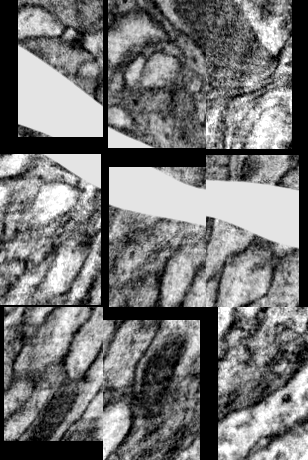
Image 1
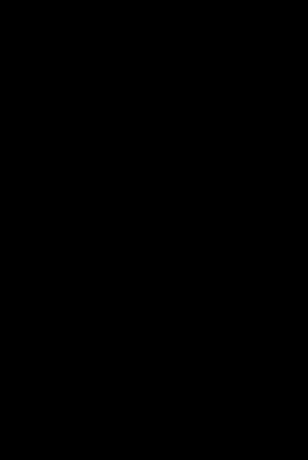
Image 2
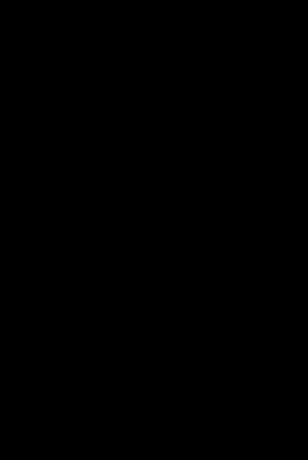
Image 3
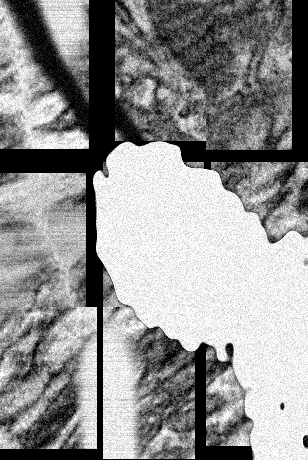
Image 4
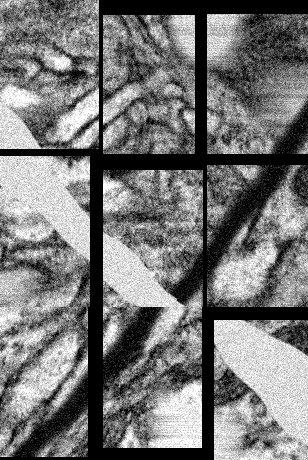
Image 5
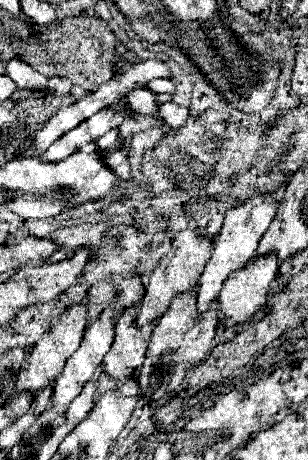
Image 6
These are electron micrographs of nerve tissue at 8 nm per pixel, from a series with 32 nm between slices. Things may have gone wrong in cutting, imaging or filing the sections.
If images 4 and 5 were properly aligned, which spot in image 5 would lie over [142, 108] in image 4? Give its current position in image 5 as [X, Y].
[172, 130]

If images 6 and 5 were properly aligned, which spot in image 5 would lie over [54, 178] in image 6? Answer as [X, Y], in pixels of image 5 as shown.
[68, 178]

